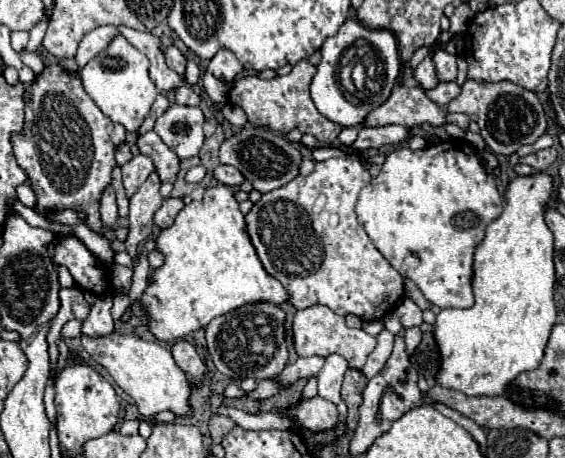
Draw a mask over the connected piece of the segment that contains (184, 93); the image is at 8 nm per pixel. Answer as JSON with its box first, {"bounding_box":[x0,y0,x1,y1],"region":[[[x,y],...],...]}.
{"bounding_box":[174,85,200,107],"region":[[[180,85],[176,91],[174,91],[174,101],[180,103],[180,105],[192,105],[192,107],[198,107],[200,105],[200,97],[198,93],[188,87],[188,85]]]}

